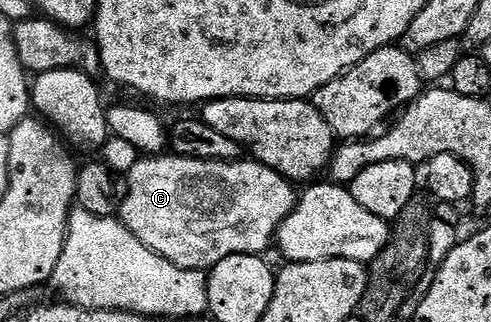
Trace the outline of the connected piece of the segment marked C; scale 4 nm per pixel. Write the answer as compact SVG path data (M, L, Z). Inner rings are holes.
M145 155L131 167L127 180L129 190L119 214L121 224L133 232L139 243L181 269L208 271L233 253L264 254L264 249L274 244L277 228L291 215L299 200L298 194L293 194L294 186L283 174L252 159L208 161L176 155Z

